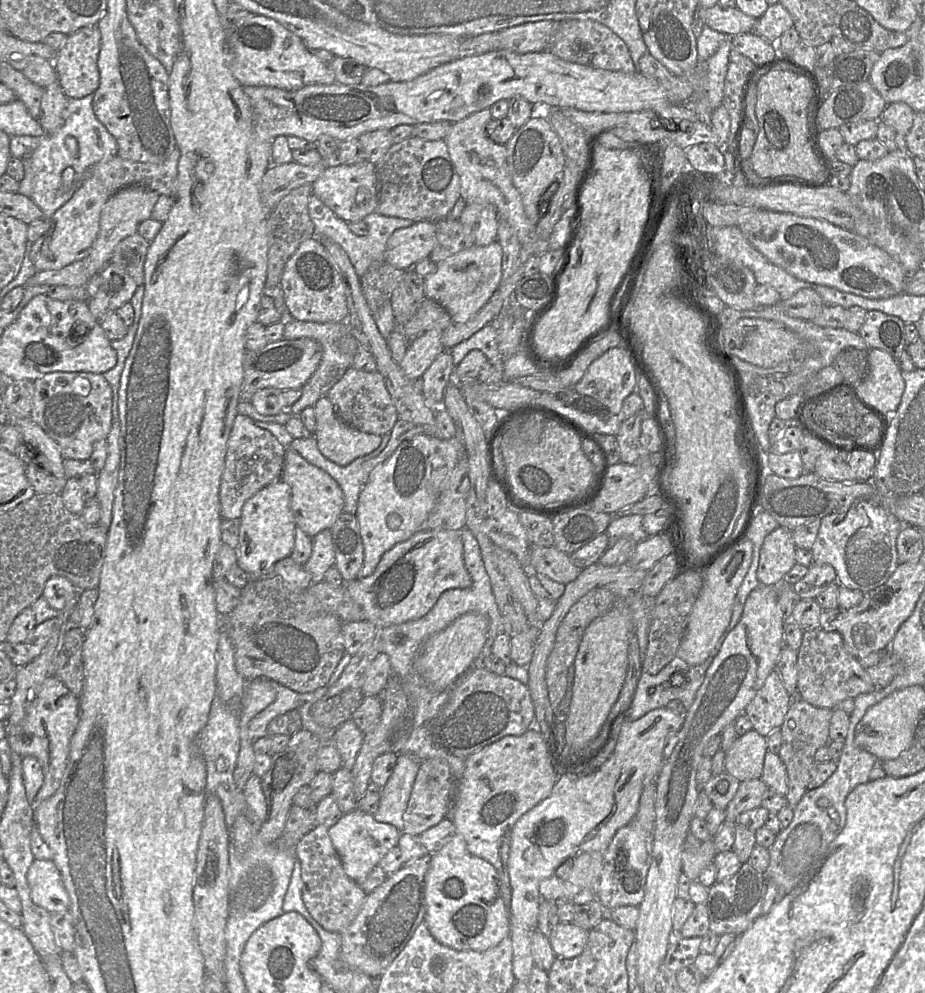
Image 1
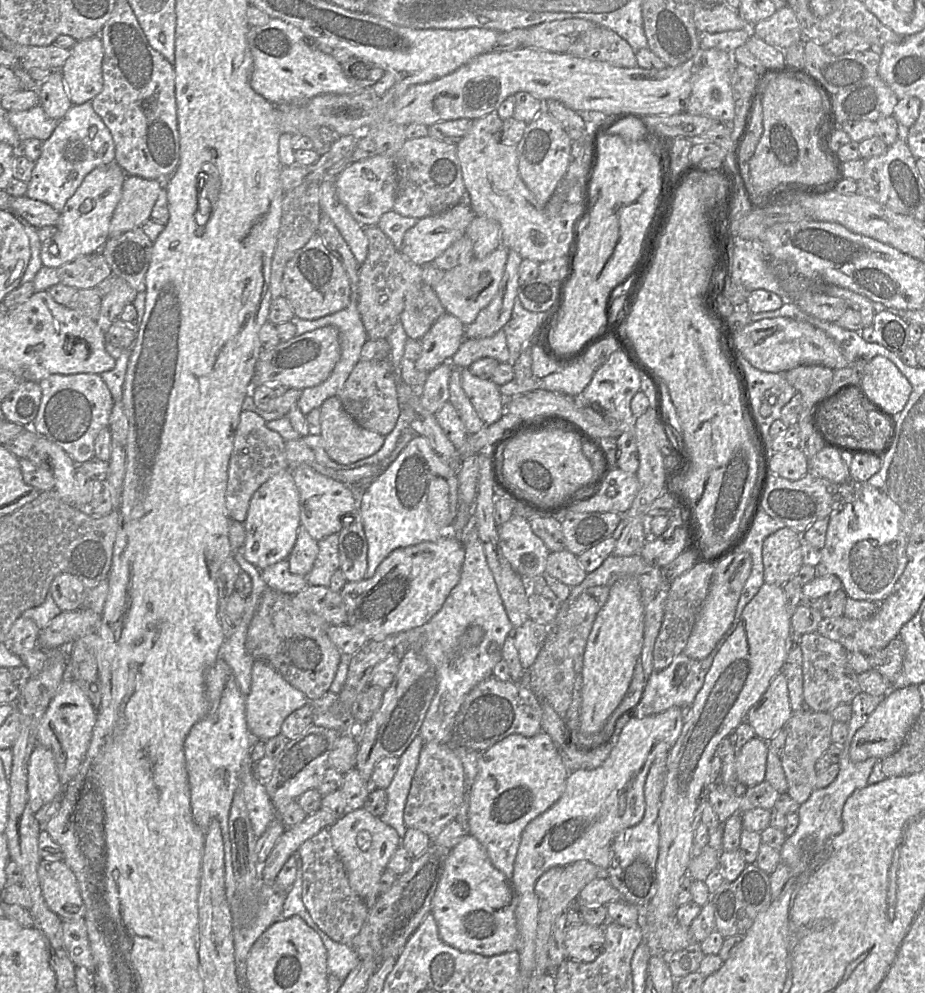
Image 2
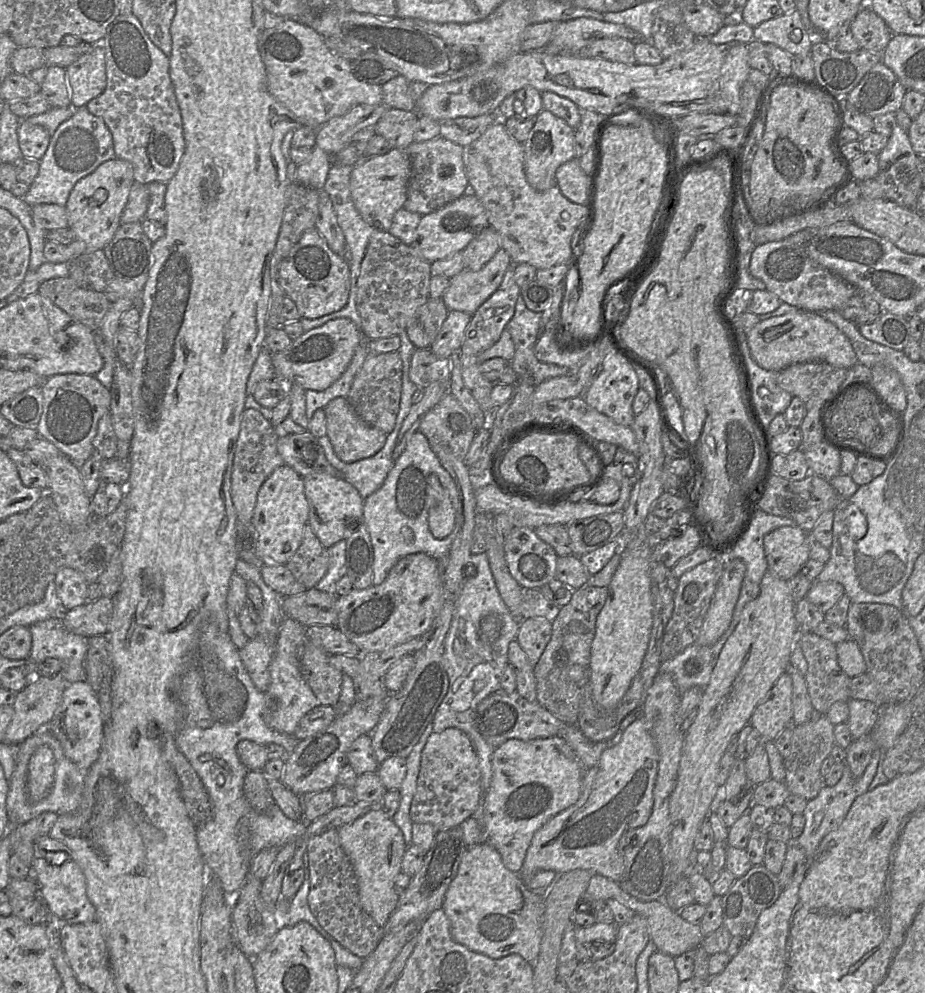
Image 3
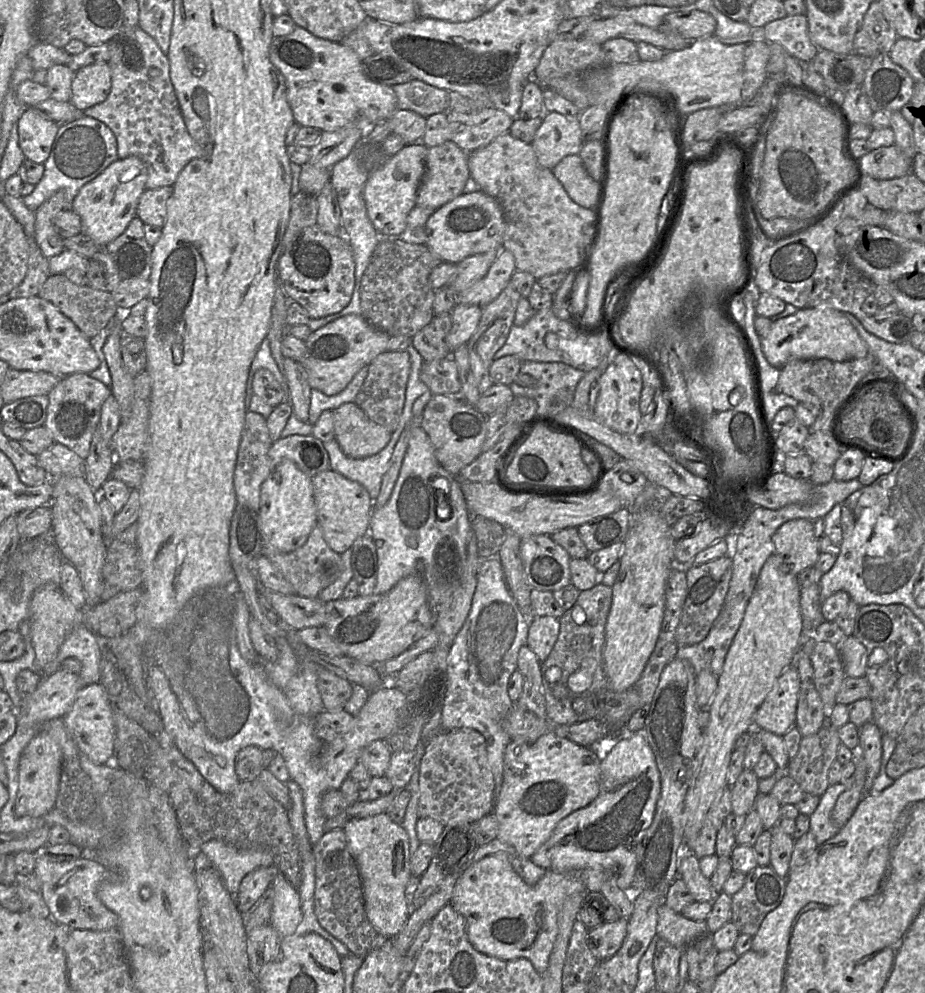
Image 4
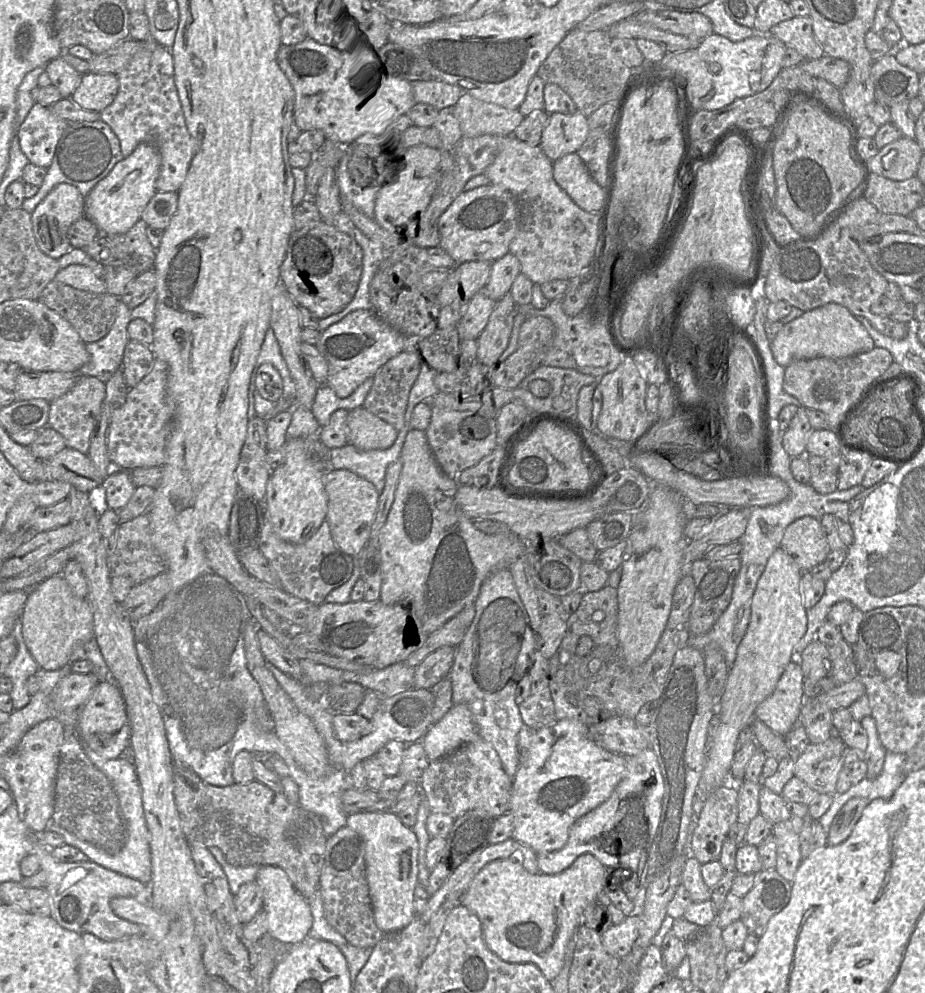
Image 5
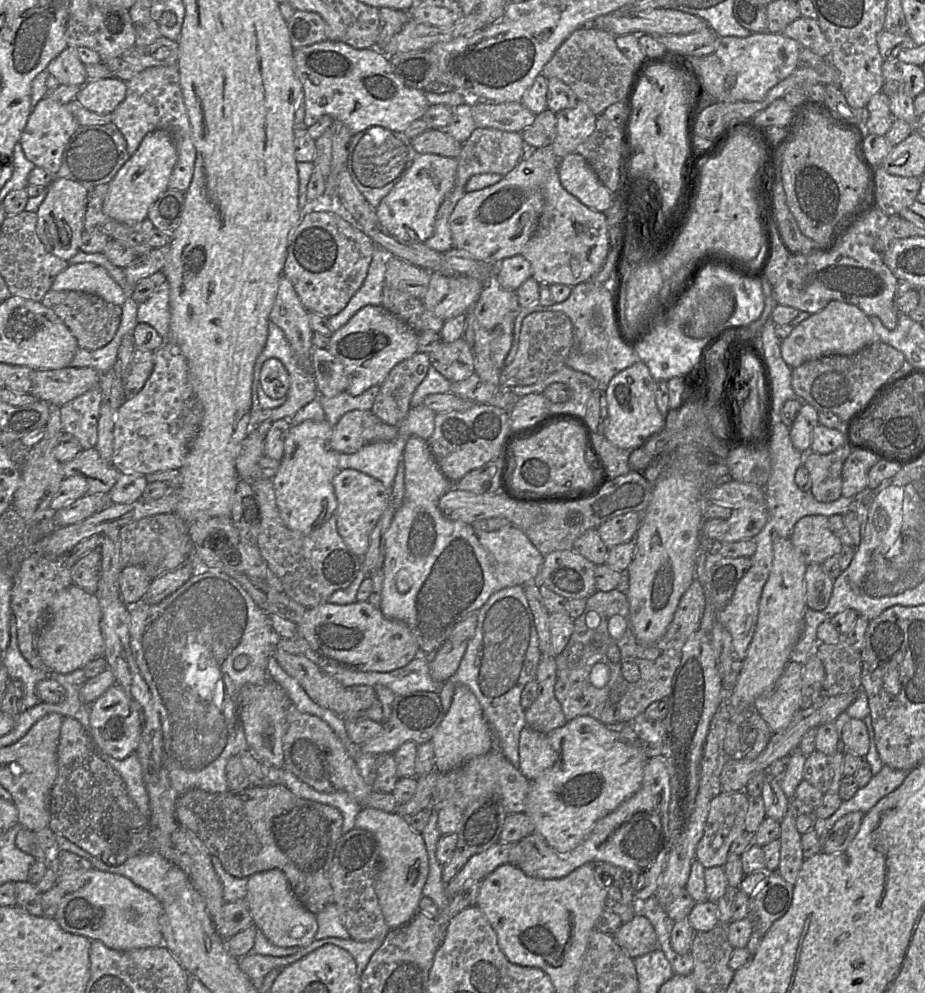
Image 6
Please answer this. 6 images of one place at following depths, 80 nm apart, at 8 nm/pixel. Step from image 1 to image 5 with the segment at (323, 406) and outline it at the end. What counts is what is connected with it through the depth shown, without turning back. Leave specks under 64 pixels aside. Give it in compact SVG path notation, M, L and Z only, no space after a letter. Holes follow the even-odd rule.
M364 407L349 411L347 429L348 444L364 451L388 449L399 432Z

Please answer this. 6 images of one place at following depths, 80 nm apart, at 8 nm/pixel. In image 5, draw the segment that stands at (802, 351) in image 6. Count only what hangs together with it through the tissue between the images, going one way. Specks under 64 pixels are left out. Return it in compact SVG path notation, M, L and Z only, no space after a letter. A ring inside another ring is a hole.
M830 302L804 313L785 324L770 341L771 351L776 362L787 367L794 361L815 357L845 358L875 347L874 341L846 307Z

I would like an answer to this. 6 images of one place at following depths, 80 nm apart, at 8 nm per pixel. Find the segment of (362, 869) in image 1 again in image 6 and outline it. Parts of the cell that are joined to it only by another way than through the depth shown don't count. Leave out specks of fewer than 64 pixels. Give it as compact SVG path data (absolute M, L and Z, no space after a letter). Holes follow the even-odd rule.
M361 808L355 818L355 828L370 831L378 842L380 870L374 888L386 924L390 929L398 928L408 923L419 910L422 889L429 873L429 860L423 837L410 827L405 817L398 813L389 813L375 808Z

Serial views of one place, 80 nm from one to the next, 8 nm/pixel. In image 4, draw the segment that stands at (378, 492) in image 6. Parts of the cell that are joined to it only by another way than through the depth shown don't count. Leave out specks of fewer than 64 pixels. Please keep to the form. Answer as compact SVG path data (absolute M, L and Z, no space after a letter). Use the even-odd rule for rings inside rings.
M332 469L314 475L312 485L317 508L317 525L321 527L328 546L341 554L349 550L359 537L369 533L374 501L361 484Z

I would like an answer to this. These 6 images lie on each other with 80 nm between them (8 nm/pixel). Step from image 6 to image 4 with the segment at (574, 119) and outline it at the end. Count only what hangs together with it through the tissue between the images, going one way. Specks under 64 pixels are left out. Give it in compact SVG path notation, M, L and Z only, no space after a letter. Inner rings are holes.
M544 112L543 122L531 143L541 166L553 169L565 156L578 155L583 146L579 120L569 120L557 112Z

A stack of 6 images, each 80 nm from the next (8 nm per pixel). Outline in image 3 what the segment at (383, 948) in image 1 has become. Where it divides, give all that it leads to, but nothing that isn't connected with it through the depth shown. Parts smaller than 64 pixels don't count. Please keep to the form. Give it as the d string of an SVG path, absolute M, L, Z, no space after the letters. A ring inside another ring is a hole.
M459 826L440 831L428 849L422 867L412 876L408 886L399 893L396 908L389 916L383 931L396 931L411 921L424 921L432 912L442 907L449 884L456 877L460 862L468 849Z

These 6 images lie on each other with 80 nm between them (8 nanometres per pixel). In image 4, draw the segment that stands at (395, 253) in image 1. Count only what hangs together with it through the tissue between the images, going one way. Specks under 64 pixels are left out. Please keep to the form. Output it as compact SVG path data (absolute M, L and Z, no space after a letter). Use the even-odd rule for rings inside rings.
M483 191L463 193L430 215L426 231L425 245L442 262L457 264L471 255L502 249L505 231L503 211L499 203Z

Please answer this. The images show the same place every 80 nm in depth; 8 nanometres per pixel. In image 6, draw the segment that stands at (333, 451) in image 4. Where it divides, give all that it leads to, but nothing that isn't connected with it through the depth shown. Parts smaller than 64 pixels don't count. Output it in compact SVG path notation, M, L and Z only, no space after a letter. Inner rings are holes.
M398 435L392 441L369 442L353 454L339 454L339 470L359 471L379 480L386 489L392 490L407 438Z

